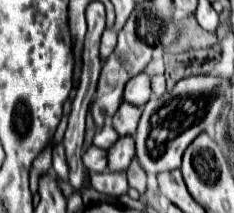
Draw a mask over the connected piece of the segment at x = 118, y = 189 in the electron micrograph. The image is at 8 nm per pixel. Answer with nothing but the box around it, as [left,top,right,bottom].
[90,172,128,196]

